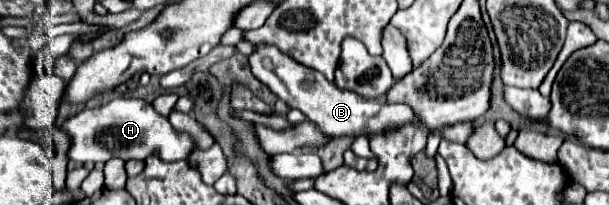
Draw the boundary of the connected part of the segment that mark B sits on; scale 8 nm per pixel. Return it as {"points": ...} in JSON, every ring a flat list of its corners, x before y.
{"points":[[257,44,255,52,249,56,251,72,267,84,289,108,299,108,311,122,317,124,317,128,327,136,377,136,387,134,393,130,399,130,407,124,419,124,417,114,407,104,389,104,385,100,367,100,351,90,341,90,333,82,327,82,323,74,317,70,303,66,295,62,291,56,279,52,275,46]]}

